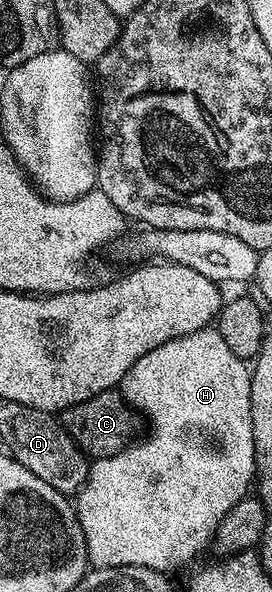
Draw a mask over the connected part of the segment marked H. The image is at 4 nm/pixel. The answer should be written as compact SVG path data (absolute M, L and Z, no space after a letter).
M215 328L199 329L178 339L170 339L154 351L142 355L138 363L126 371L124 380L120 382L119 392L124 394L125 401L133 410L142 412L148 416L148 437L141 436L127 445L121 453L115 453L112 457L102 457L93 460L88 466L88 478L74 497L76 518L79 519L84 529L84 542L88 548L88 564L94 569L109 569L110 567L122 567L123 565L137 565L147 569L155 569L157 573L171 574L171 569L192 561L204 548L213 544L216 528L220 526L220 520L237 505L242 498L249 496L251 487L256 481L256 448L254 447L254 431L252 430L252 378L246 375L246 365L238 355L228 352L226 339Z

